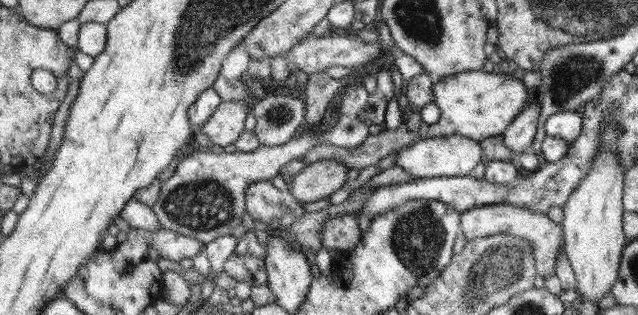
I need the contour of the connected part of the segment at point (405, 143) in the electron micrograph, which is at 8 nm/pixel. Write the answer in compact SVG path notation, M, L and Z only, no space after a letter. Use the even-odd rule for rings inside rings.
M399 126L395 131L384 129L377 135L367 135L365 141L359 147L335 147L329 143L319 143L307 151L307 155L301 155L303 162L312 164L316 161L331 160L341 161L345 167L362 170L369 165L375 165L383 157L405 149L417 142L421 137L415 132Z

